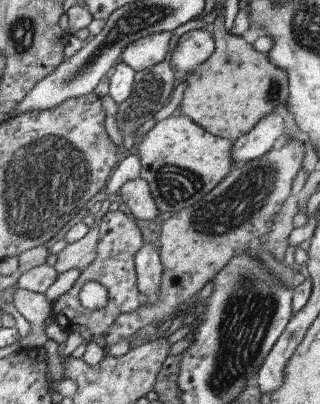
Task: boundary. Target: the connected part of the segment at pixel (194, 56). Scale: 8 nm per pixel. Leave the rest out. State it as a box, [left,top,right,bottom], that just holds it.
[171,28,215,79]

